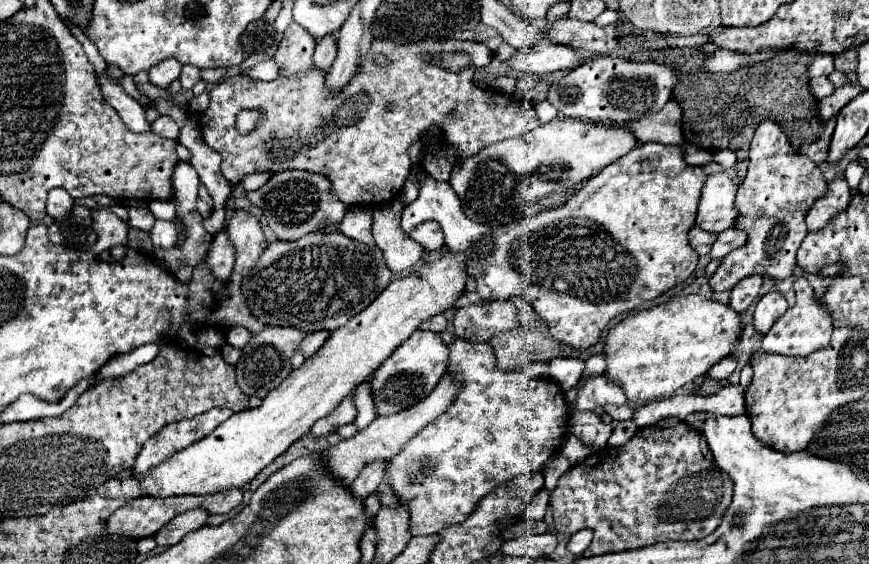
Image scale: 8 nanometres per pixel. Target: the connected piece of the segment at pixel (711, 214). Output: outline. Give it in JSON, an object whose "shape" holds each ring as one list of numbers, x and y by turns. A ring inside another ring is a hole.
{"shape":[[726,173,708,175,698,205,698,227,712,233,722,233,734,227,738,219,738,209,734,205,736,191,738,187]]}

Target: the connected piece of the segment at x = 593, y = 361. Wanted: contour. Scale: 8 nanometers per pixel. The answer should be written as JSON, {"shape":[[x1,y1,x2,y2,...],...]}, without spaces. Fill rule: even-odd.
{"shape":[[598,353,598,355,592,355,586,359,586,371,582,377,588,377,588,375,602,375,606,371,606,361,604,361,604,355]]}

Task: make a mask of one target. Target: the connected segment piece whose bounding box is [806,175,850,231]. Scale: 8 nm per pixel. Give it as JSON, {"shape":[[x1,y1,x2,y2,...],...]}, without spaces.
{"shape":[[838,175,838,177,834,177,834,181,828,181,826,193,816,199,810,213,806,215,808,231,822,229,822,225,826,225,826,221,830,221,834,215,838,215,840,211,846,209,848,201,850,201,850,187,848,187,846,177]]}

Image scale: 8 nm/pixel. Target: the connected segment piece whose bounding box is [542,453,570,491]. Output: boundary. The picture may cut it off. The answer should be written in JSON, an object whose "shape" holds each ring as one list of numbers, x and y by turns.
{"shape":[[556,453,548,463,546,463,546,467,542,469,542,475,544,475,544,487,548,489,548,491,552,491,554,489,554,485,556,485,556,481,558,481,558,477,562,475,562,473,566,473,570,469,570,463,566,461,566,457,562,457,560,453]]}

